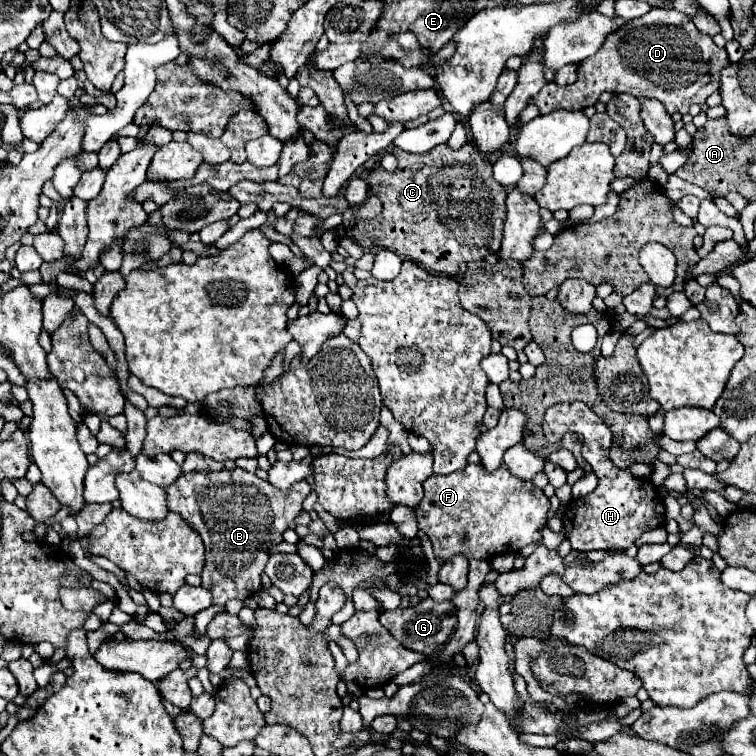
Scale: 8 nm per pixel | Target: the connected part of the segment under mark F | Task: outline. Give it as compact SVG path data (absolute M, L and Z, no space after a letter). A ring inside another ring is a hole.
M467 465L465 469L449 475L431 475L431 479L425 481L423 489L425 497L415 509L419 531L431 539L435 557L443 561L451 559L459 551L469 559L491 559L499 553L515 553L525 545L539 541L541 539L539 529L547 525L549 499L545 497L543 489L535 487L531 481L521 481L509 475L509 471L505 471L505 465L493 471L493 475L485 475L485 471L481 471L481 465Z

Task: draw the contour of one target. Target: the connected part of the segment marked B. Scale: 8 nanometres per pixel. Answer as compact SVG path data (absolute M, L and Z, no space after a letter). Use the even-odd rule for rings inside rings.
M235 469L235 471L219 471L219 473L189 473L181 475L173 487L167 487L169 495L169 511L179 513L201 537L205 543L205 567L201 571L203 587L213 593L213 603L225 607L227 599L245 599L259 591L261 587L261 573L267 563L269 549L277 543L283 543L283 531L289 523L303 511L303 501L309 497L311 485L307 481L295 483L293 489L281 491L273 487L269 481L259 479L253 473Z

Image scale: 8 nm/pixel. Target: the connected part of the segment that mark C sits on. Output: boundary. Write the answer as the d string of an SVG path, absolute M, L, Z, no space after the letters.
M471 143L453 151L437 145L427 153L391 151L399 165L395 171L375 167L367 177L369 191L383 203L381 215L357 221L353 237L361 247L375 245L397 251L403 259L413 259L429 273L457 275L461 263L483 261L501 247L501 227L505 219L507 191L493 179L491 161L481 159Z

